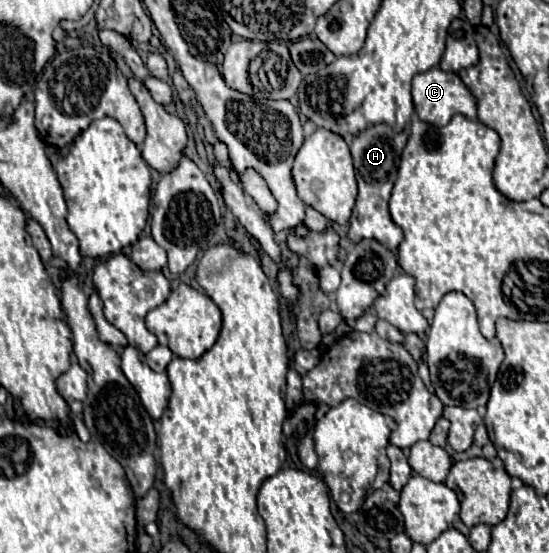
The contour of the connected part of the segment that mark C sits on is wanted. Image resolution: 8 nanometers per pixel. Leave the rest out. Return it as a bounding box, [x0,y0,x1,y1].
[412,68,476,126]

